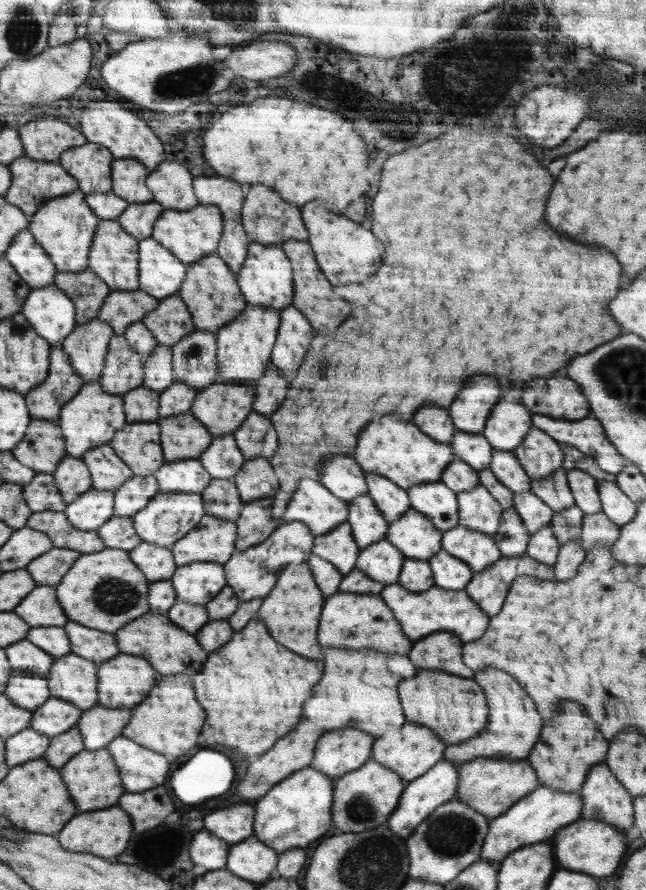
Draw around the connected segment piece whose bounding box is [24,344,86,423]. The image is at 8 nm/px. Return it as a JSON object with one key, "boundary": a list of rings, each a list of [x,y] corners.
{"boundary":[[[62,344],[51,346],[52,378],[47,378],[24,395],[32,419],[44,419],[59,422],[60,414],[68,401],[71,401],[86,384],[75,373]]]}

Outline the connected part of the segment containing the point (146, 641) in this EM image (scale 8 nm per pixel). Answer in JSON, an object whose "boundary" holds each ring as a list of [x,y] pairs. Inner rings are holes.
{"boundary":[[[148,612],[115,632],[119,649],[124,654],[136,655],[151,662],[160,678],[176,674],[198,674],[210,656],[195,634],[176,626],[167,614]]]}

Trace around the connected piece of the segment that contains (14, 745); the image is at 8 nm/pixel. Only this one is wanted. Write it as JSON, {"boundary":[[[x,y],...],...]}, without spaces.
{"boundary":[[[28,727],[23,733],[6,740],[6,746],[7,766],[14,768],[43,758],[51,747],[51,738]]]}

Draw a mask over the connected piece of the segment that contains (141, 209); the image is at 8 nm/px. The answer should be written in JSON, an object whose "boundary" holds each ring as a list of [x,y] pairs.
{"boundary":[[[155,200],[146,204],[129,204],[117,222],[124,231],[141,241],[151,236],[160,214],[163,214],[163,208]]]}

